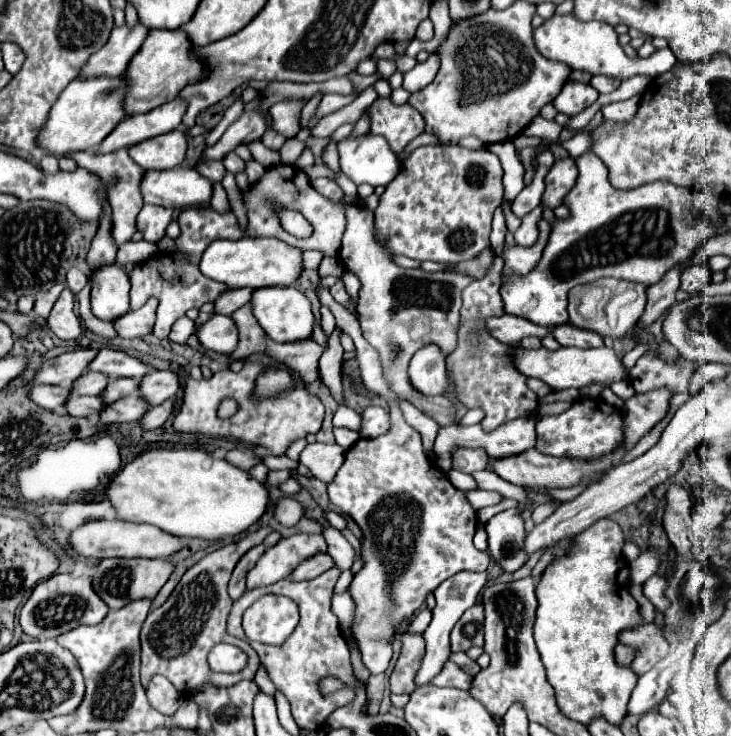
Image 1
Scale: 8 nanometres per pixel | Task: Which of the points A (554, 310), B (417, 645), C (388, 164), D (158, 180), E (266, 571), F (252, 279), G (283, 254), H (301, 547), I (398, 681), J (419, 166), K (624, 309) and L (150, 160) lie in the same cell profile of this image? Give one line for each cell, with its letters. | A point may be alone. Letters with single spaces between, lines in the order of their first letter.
A
B I
C
D
E H
F G
J
K
L

